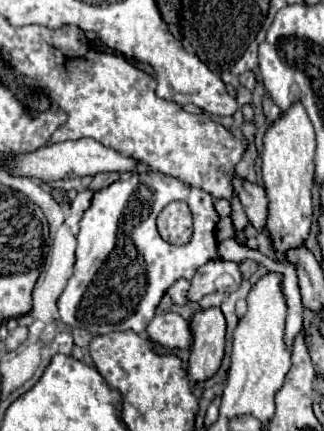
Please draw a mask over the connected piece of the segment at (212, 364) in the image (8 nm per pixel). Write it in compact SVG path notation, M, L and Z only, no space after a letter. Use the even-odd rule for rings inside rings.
M206 308L194 312L190 320L192 348L188 358L188 378L202 382L210 378L224 358L224 334L226 320L220 308Z

